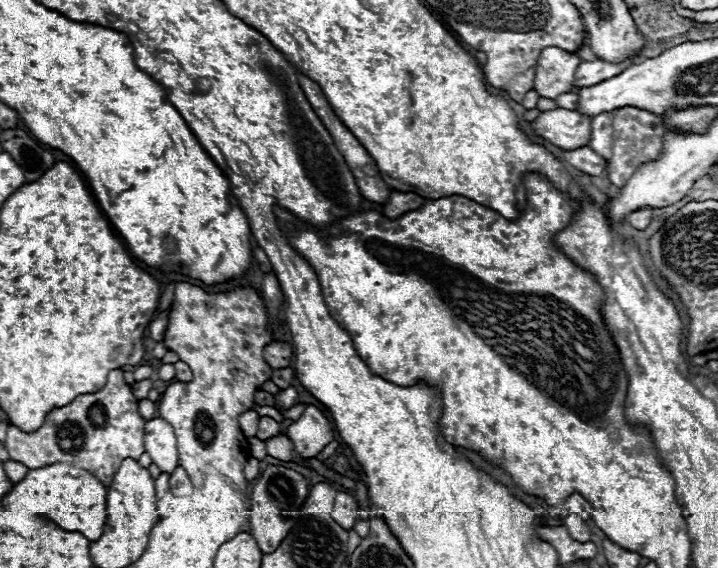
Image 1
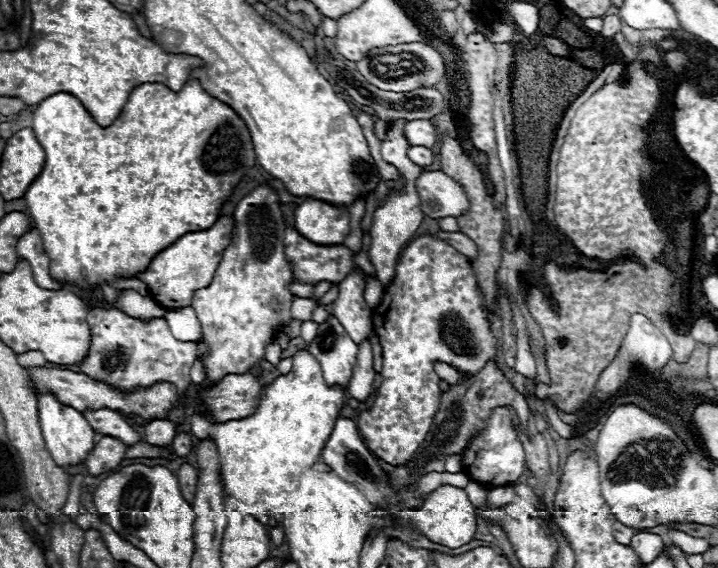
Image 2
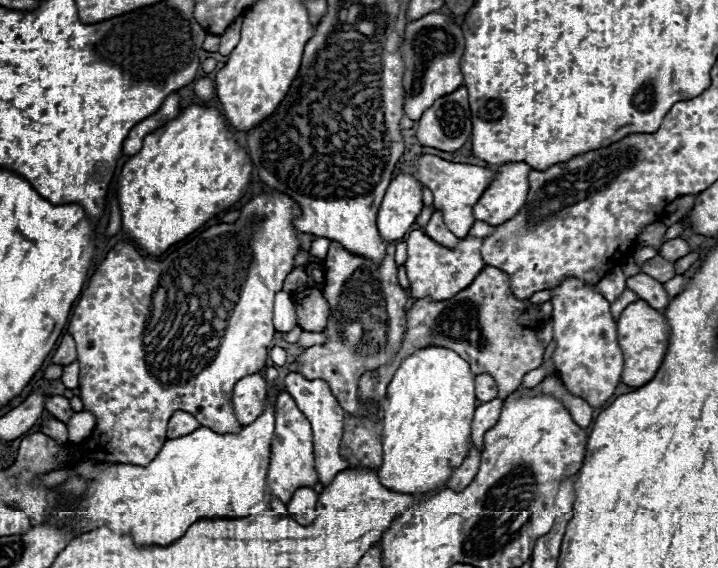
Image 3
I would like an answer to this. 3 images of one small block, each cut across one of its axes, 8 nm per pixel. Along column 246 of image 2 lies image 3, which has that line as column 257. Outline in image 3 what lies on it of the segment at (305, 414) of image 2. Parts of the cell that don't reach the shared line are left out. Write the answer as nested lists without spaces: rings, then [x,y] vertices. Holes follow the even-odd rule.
[[[266,400],[264,412],[248,426],[236,434],[216,434],[210,428],[196,428],[188,436],[166,440],[158,456],[148,466],[134,464],[114,464],[108,466],[98,478],[94,490],[86,496],[82,504],[82,514],[88,526],[100,528],[108,526],[116,532],[130,532],[140,546],[166,546],[178,540],[194,522],[208,516],[224,518],[246,518],[248,510],[264,500],[264,486],[270,462],[270,440],[274,434],[276,410]]]

